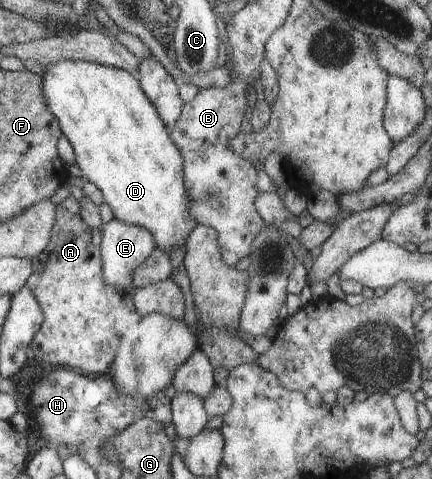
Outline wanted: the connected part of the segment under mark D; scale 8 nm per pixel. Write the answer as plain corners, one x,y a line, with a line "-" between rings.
61,59
51,63
51,65
45,65
44,69
45,72
41,77
43,77
43,97
47,101
47,109
50,109
51,113
59,120
61,127
63,127
63,135
72,143
75,150
76,163
81,169
83,180
94,183
99,187
102,191
104,202
111,207
115,218
123,221
123,223
129,223
129,225
143,227
147,231
151,231
151,235
154,235
157,241
157,248
160,248
161,251
170,254
173,249
183,247
187,243
191,231
198,225
197,219
191,215
191,209
189,209
191,199
187,195
186,184
183,183
183,154
181,149
175,145
174,140
171,139
170,127
162,120
158,108
155,107
154,103
151,103
146,92
141,89
142,85
139,85
139,81
135,77
131,77
131,73
124,69
77,59

